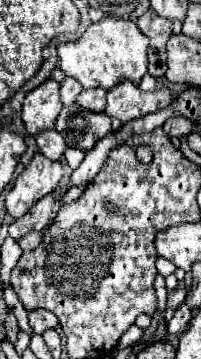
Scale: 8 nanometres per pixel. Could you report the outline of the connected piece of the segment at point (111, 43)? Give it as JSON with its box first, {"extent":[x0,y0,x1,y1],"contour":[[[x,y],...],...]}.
{"extent":[58,17,148,89],"contour":[[[104,17],[96,23],[92,23],[80,39],[58,43],[58,59],[60,69],[74,77],[84,89],[112,89],[122,79],[130,79],[132,83],[140,83],[140,79],[146,75],[146,49],[148,49],[148,37],[132,23],[130,19],[116,19],[116,17]]]}

